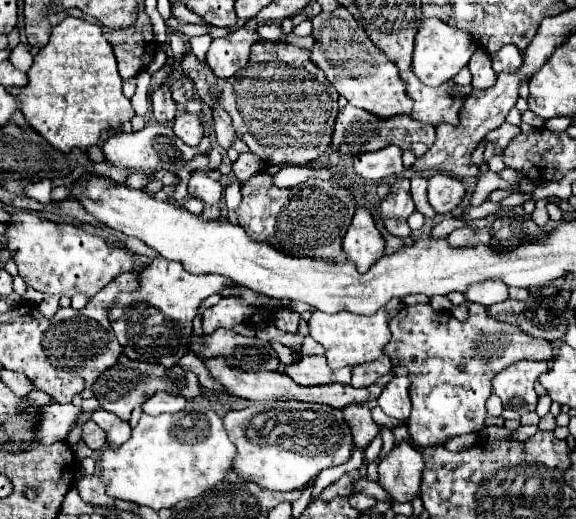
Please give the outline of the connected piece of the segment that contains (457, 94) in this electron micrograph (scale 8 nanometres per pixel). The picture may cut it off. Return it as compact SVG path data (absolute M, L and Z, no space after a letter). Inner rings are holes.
M402 73L402 79L406 81L408 95L414 99L412 117L416 121L430 125L458 125L464 99L472 93L472 85L466 85L462 89L454 89L450 83L428 87L414 73Z

